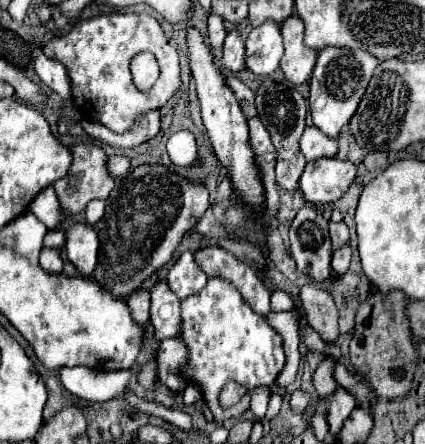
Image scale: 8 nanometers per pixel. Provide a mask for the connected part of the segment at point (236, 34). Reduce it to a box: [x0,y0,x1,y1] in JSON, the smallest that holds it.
[222,31,244,73]

